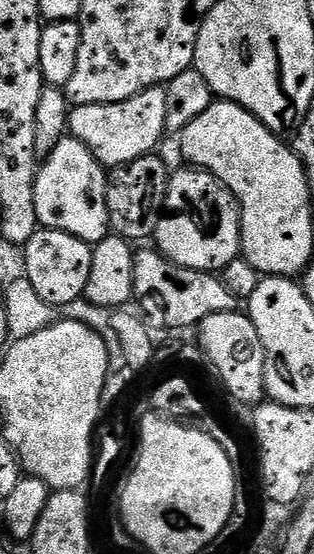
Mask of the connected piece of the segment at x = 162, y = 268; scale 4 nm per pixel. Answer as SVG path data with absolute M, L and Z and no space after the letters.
M155 249L136 251L134 289L135 298L149 303L153 313L161 315L169 329L196 327L214 313L226 313L237 310L238 307L236 296L230 293L230 289L226 289L219 274L186 269L182 265L171 263L166 256Z

